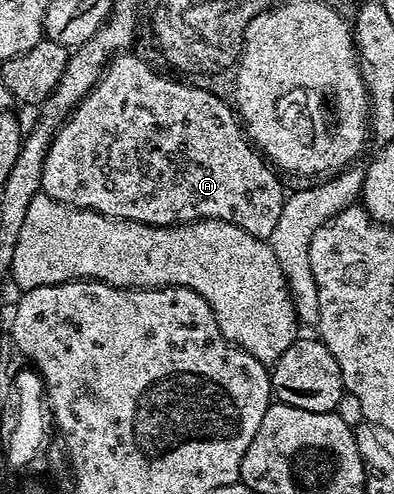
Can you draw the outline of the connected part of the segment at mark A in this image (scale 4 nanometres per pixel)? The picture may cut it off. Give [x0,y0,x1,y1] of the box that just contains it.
[40,52,286,240]

